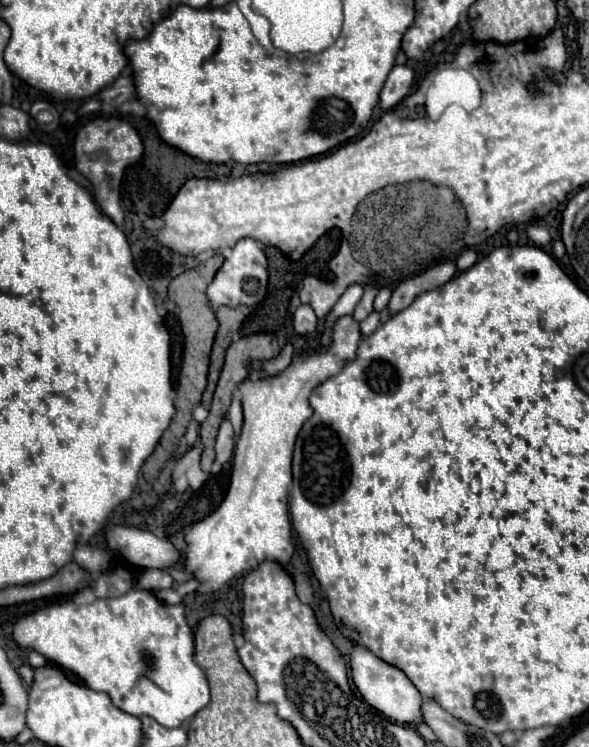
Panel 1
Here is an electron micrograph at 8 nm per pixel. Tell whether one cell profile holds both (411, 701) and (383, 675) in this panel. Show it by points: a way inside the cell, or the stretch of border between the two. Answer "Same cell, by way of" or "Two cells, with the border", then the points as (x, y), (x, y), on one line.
Same cell, by way of (395, 697)

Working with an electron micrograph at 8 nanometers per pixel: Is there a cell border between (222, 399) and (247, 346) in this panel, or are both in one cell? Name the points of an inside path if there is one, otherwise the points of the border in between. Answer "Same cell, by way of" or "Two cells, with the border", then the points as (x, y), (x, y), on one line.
Same cell, by way of (229, 371)

